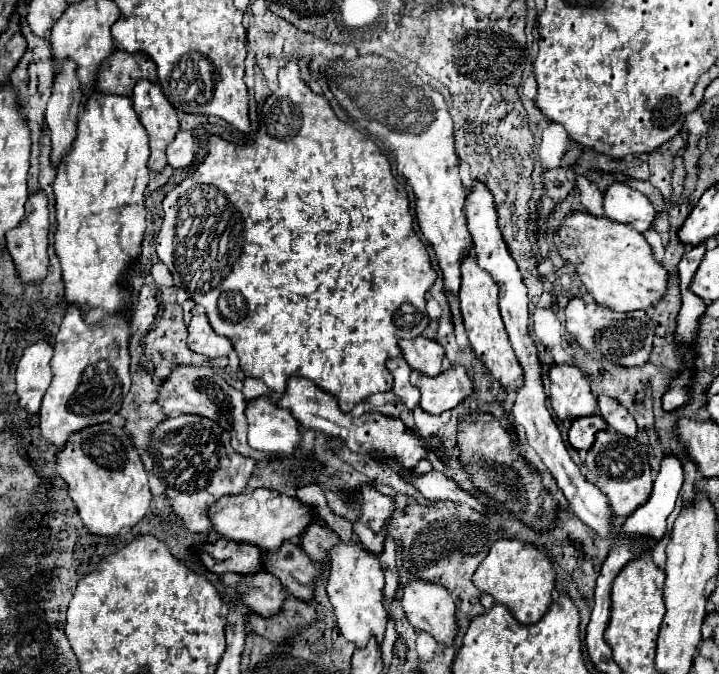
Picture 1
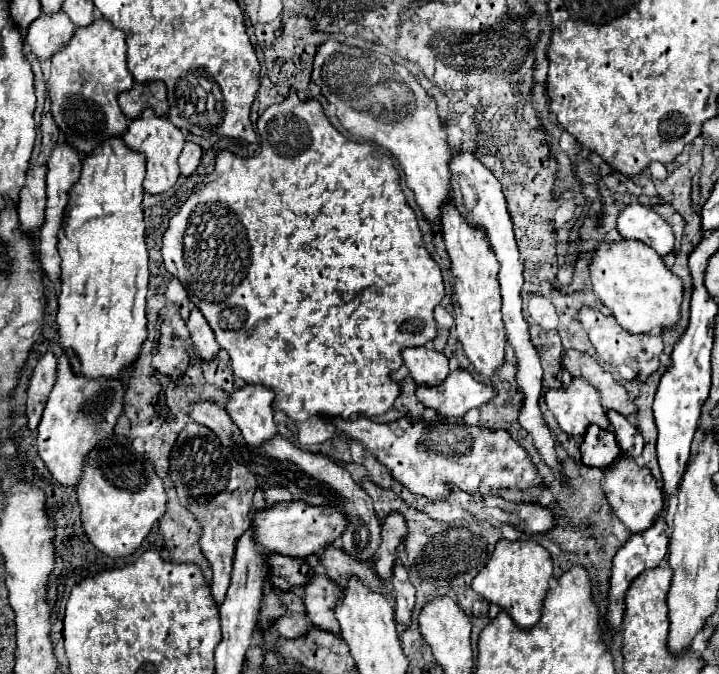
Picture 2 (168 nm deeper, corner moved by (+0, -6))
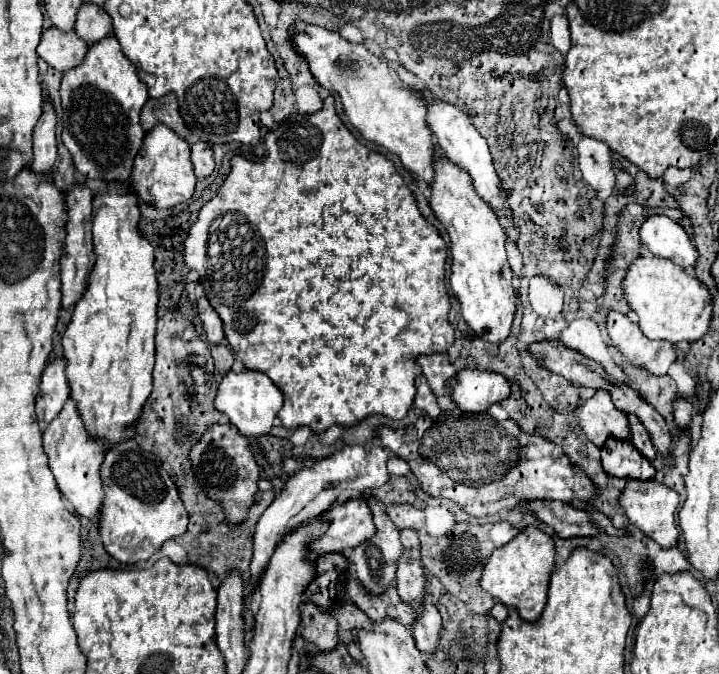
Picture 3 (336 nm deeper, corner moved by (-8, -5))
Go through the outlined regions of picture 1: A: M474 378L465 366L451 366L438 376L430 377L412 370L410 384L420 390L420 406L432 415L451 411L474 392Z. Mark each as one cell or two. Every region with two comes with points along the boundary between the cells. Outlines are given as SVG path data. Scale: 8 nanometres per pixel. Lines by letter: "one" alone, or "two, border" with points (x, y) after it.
A: one

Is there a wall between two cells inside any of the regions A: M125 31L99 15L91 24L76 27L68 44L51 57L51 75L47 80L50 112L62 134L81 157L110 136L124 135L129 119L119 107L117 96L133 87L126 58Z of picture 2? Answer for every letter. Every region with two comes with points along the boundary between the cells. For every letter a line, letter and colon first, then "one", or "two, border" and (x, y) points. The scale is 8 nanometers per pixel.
A: one

